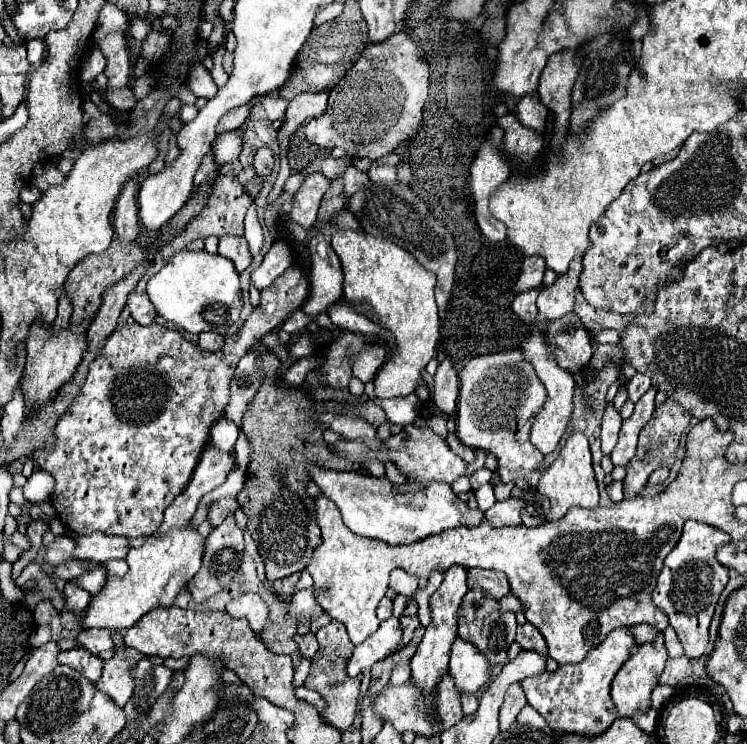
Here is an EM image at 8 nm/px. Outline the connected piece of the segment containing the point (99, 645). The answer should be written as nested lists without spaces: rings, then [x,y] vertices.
[[[83,630],[79,634],[79,646],[89,650],[91,654],[99,654],[103,650],[113,650],[111,632],[107,632],[107,630]]]

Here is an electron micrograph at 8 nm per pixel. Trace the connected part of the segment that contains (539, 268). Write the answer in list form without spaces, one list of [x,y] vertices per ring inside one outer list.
[[[543,258],[525,260],[523,268],[521,268],[521,274],[519,274],[519,280],[513,286],[513,292],[521,294],[521,292],[527,292],[527,290],[533,290],[533,288],[541,288],[545,268],[547,266],[545,266]]]

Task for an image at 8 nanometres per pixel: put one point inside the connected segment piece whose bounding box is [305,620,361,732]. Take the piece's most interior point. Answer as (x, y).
(328, 676)

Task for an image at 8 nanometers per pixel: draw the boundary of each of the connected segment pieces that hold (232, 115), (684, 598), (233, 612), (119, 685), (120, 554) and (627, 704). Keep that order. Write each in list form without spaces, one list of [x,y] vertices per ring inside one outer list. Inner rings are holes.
[[[239,106],[239,108],[227,112],[219,120],[219,124],[217,124],[217,134],[223,134],[223,132],[231,132],[231,130],[241,128],[247,118],[249,118],[249,106]]]
[[[687,520],[681,540],[665,558],[665,566],[659,574],[657,588],[653,592],[653,604],[659,606],[663,614],[667,614],[669,626],[675,630],[679,642],[683,644],[685,656],[691,660],[701,658],[705,654],[707,640],[709,640],[709,624],[711,624],[717,600],[729,580],[729,570],[725,566],[719,566],[715,558],[717,546],[723,546],[729,540],[731,540],[729,534],[709,524]]]
[[[241,594],[225,606],[227,614],[233,618],[245,618],[255,634],[259,634],[267,624],[267,604],[259,594]]]
[[[135,648],[115,650],[113,658],[105,660],[103,674],[95,686],[111,696],[119,706],[125,706],[135,690],[135,678],[131,676],[131,668],[143,658],[145,656]]]
[[[103,532],[87,534],[87,536],[77,536],[75,538],[77,548],[75,548],[75,558],[77,560],[91,560],[91,562],[107,562],[113,558],[125,558],[129,546],[129,540],[123,536],[107,536]]]
[[[657,632],[653,642],[645,642],[641,646],[633,648],[633,654],[627,658],[627,662],[619,668],[611,682],[611,698],[619,710],[619,716],[631,716],[637,710],[649,710],[649,700],[651,692],[657,686],[659,674],[663,672],[667,660],[667,648],[665,648],[665,638],[663,632]]]

